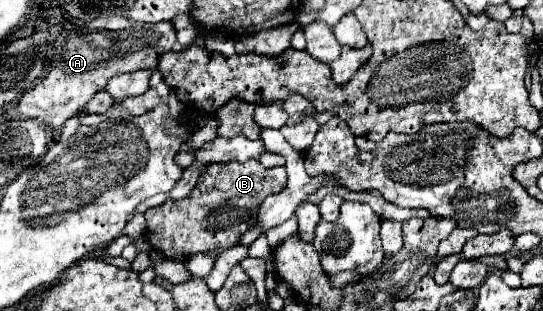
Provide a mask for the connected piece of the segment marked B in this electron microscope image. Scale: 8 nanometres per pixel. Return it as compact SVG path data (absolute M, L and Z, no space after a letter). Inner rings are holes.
M250 159L244 163L232 161L232 163L212 163L208 167L208 171L200 177L200 183L196 183L194 191L192 191L192 203L186 211L182 211L182 201L166 201L166 205L158 205L152 207L144 213L146 217L146 237L148 243L158 249L164 257L168 259L176 259L176 261L184 261L184 257L188 255L196 255L196 253L222 253L224 249L230 249L234 245L240 243L240 235L246 233L250 227L256 225L256 217L258 217L258 209L264 201L264 197L280 193L286 185L286 169L284 167L264 167L260 161ZM204 201L204 207L214 209L214 207L222 207L222 209L232 209L232 211L202 211L200 203Z

